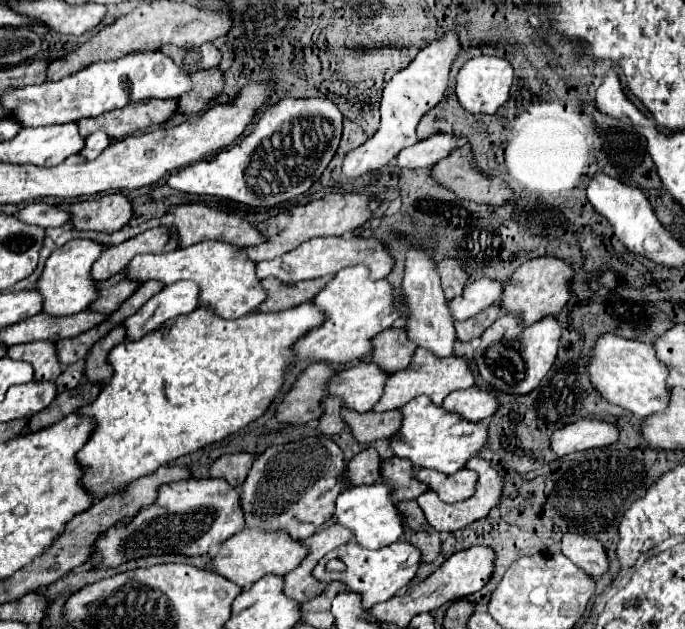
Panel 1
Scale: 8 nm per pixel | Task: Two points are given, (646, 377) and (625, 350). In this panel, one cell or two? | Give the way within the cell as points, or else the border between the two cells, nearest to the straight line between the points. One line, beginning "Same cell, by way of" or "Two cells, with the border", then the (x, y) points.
Same cell, by way of (635, 364)

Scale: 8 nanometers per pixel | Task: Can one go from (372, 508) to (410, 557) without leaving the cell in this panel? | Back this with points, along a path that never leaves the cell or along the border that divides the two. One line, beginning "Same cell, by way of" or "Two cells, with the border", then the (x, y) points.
Two cells, with the border (353, 540), (362, 548), (370, 550), (379, 550), (384, 548), (384, 546), (389, 546), (401, 540)

